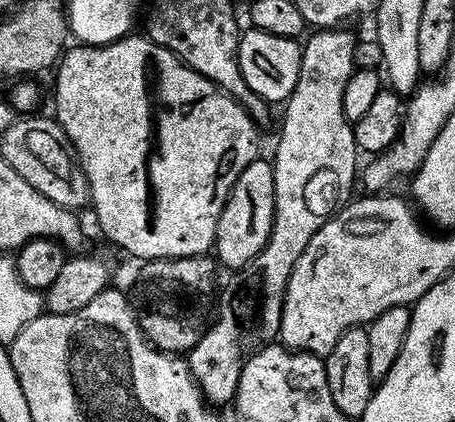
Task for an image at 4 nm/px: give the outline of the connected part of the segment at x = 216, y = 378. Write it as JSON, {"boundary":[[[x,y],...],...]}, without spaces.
{"boundary":[[[328,28],[306,37],[301,74],[297,74],[297,86],[285,102],[287,109],[275,144],[275,217],[267,244],[232,275],[235,277],[224,286],[223,293],[221,288],[219,317],[197,346],[186,353],[187,367],[208,405],[230,405],[234,401],[243,361],[279,335],[285,290],[297,258],[305,254],[309,238],[352,199],[351,187],[357,184],[357,149],[352,121],[345,118],[345,86],[357,71],[357,36],[347,31],[351,30]]]}

